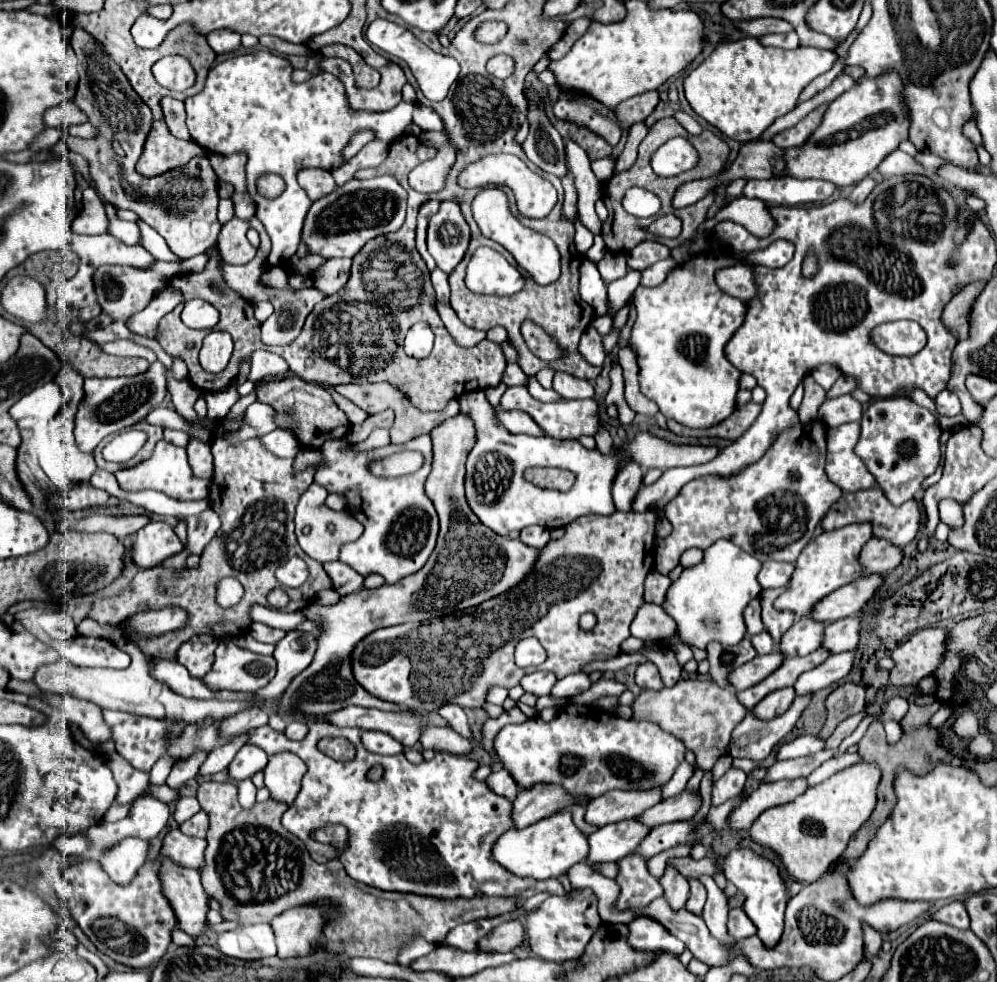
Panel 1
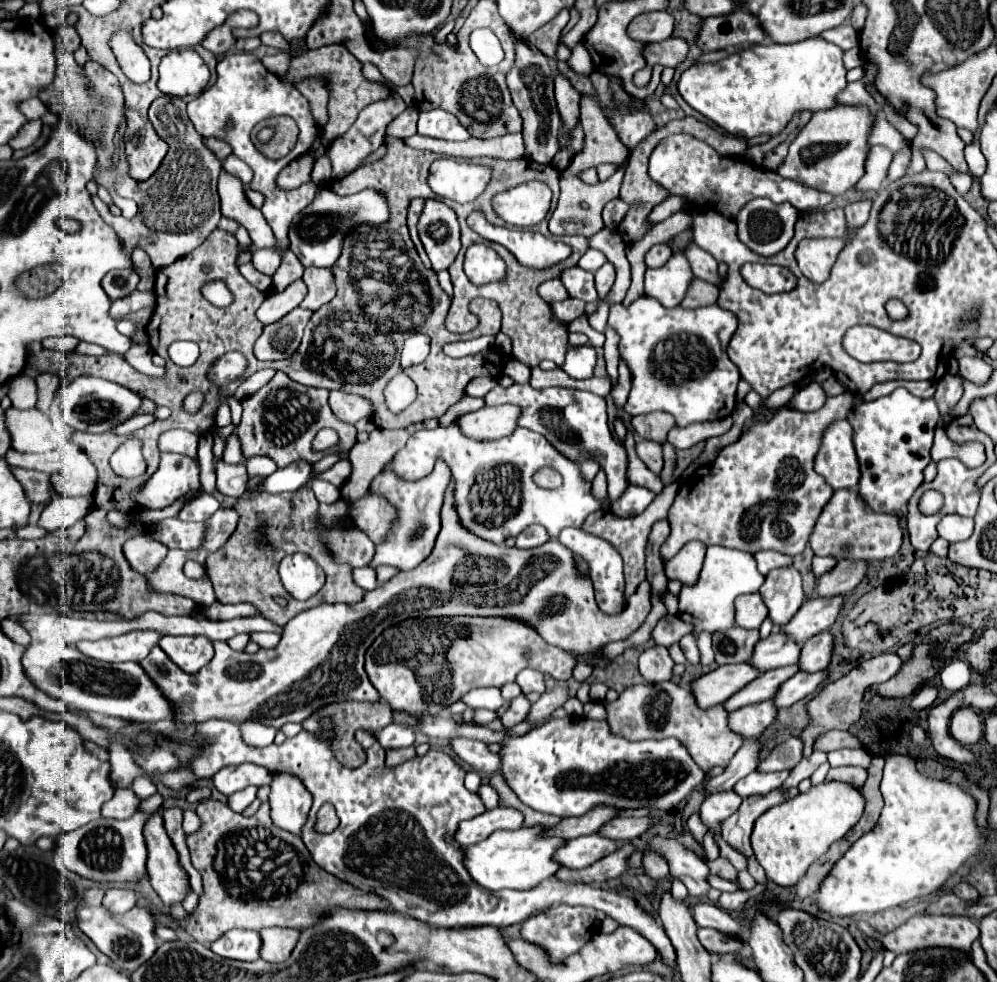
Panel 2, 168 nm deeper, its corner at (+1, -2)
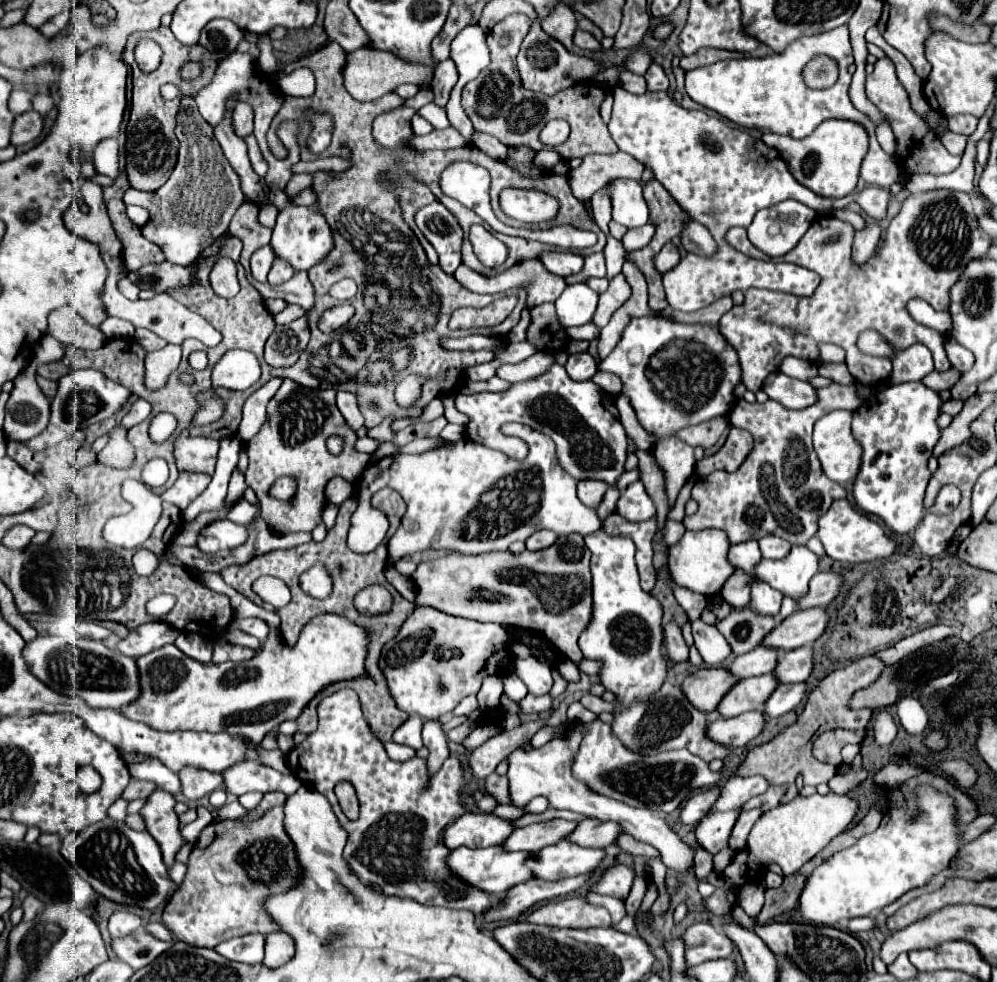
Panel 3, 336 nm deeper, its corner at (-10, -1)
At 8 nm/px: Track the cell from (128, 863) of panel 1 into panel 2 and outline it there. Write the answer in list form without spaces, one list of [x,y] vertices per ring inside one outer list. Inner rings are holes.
[[[116,887],[116,889],[108,889],[106,897],[104,897],[104,905],[108,909],[112,909],[112,913],[126,913],[132,905],[136,905],[138,897],[132,889],[124,889],[124,887]]]

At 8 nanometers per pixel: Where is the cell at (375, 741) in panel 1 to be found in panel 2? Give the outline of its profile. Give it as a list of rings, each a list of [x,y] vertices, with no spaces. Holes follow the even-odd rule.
[[[386,725],[384,729],[376,731],[374,737],[384,749],[400,749],[400,747],[410,747],[414,745],[414,731],[412,729],[402,729],[402,725]]]

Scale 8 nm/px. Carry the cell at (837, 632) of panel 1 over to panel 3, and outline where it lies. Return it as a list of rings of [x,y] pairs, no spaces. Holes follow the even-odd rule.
[[[803,646],[789,652],[779,652],[773,674],[775,680],[781,684],[797,684],[809,678],[811,668],[813,668],[813,652],[809,646]]]

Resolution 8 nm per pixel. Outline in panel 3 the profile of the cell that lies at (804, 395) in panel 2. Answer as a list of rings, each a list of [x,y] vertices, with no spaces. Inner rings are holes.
[[[773,372],[771,376],[767,376],[767,380],[763,382],[763,392],[783,404],[785,408],[807,408],[815,402],[815,388],[809,382],[801,382],[801,380],[791,380],[789,376],[783,376],[781,372]]]

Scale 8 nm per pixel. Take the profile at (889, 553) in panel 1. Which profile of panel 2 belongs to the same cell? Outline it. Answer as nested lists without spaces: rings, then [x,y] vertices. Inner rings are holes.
[[[844,559],[840,561],[832,573],[826,573],[816,583],[818,595],[848,595],[868,573],[868,561],[852,561]]]

